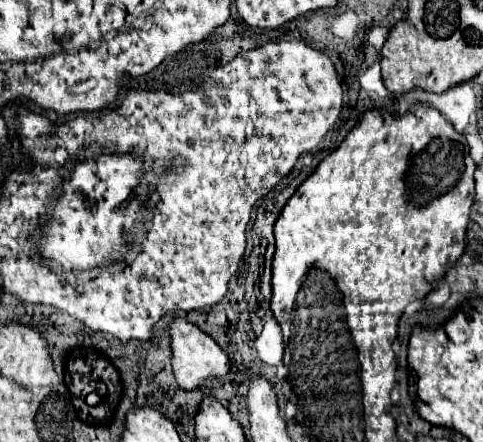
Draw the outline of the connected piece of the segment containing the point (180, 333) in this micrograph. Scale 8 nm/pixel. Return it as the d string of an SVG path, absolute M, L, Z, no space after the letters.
M176 319L170 327L172 335L172 369L178 385L184 391L194 391L206 383L208 377L226 377L230 371L230 359L222 351L222 347L204 331L200 331L194 323L186 319Z

